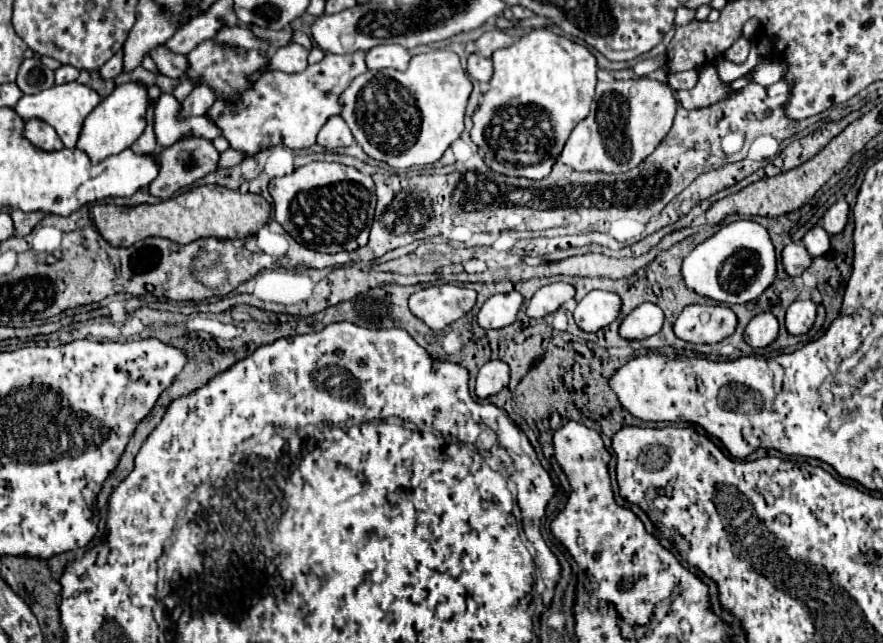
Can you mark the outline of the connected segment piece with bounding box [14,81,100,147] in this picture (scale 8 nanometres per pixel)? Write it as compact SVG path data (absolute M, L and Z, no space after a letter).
M78 81L66 83L66 85L54 85L48 91L40 91L36 95L22 95L20 101L16 103L14 111L24 119L40 119L44 123L48 123L50 127L56 129L58 137L62 139L64 147L74 147L78 141L78 135L82 131L82 123L88 117L88 113L100 103L100 97L94 89L90 89L88 85L80 85Z

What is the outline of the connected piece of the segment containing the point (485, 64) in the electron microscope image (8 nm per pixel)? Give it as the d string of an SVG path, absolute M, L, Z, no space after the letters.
M470 55L468 57L468 75L480 83L488 83L492 79L492 73L494 73L494 67L492 67L492 61L486 59L486 57L480 57L480 55Z

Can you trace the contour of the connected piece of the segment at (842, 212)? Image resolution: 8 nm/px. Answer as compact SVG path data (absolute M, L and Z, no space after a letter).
M842 199L842 201L836 201L824 215L822 219L822 227L830 233L830 235L836 235L836 233L842 233L844 227L846 227L846 221L848 221L848 203Z

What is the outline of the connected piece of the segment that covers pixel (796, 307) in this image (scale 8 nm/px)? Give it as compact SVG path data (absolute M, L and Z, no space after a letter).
M794 301L786 311L786 329L790 335L802 335L810 331L816 319L816 305L808 301Z

